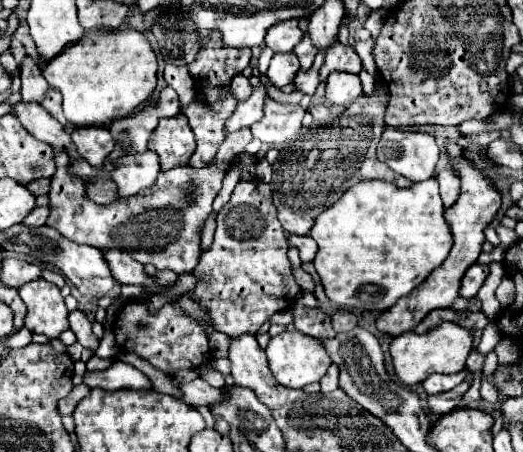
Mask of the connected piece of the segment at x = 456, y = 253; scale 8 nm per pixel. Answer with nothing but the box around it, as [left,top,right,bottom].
[377,143,501,337]

